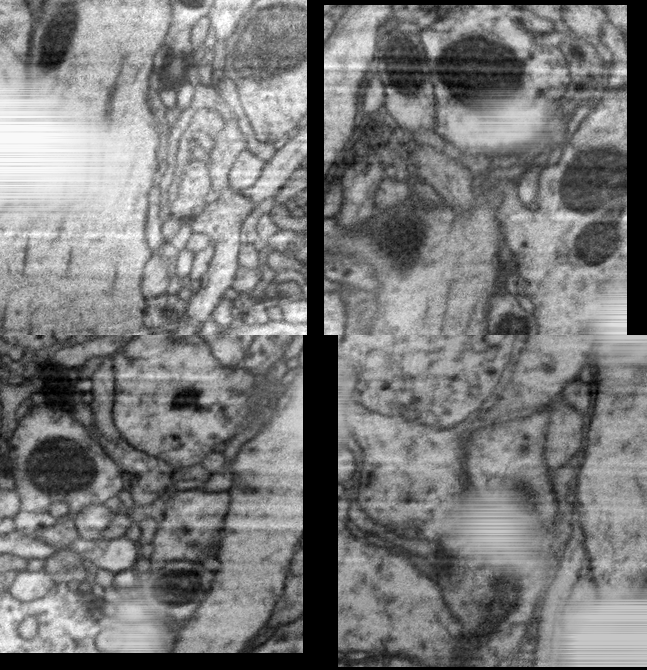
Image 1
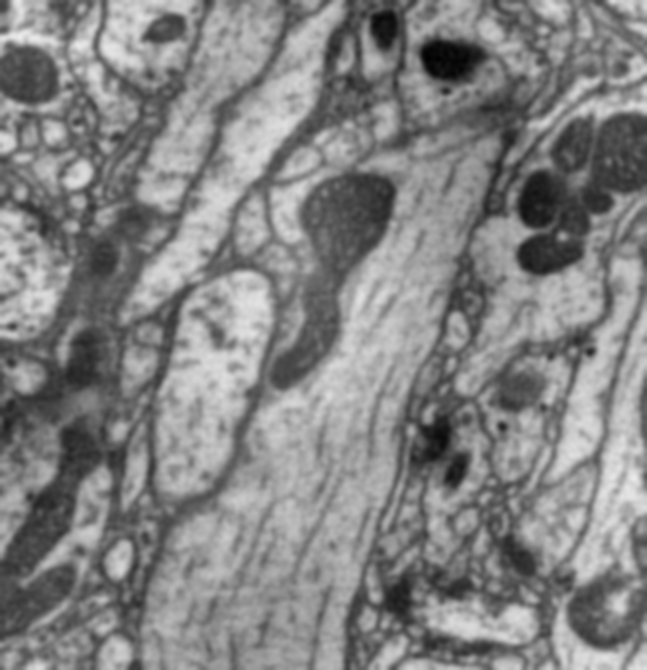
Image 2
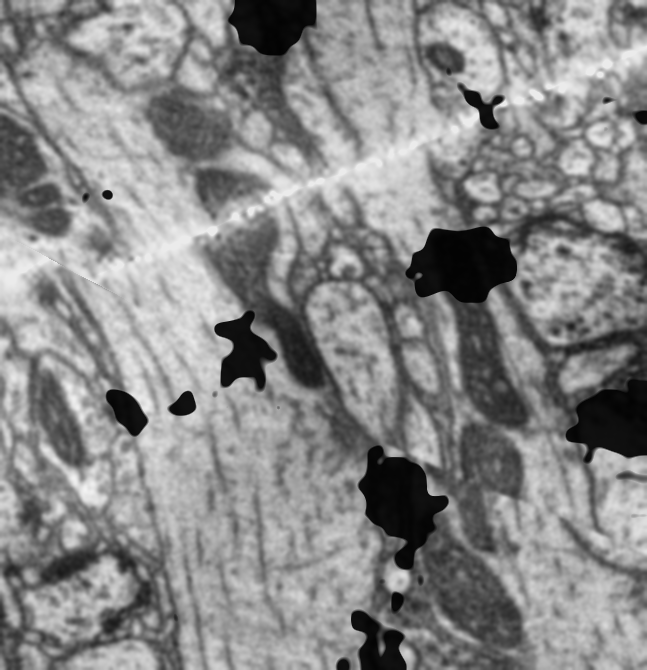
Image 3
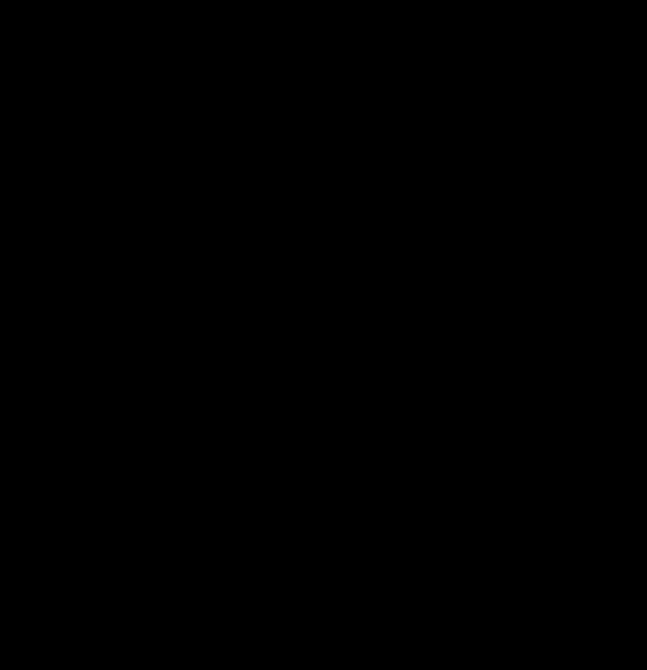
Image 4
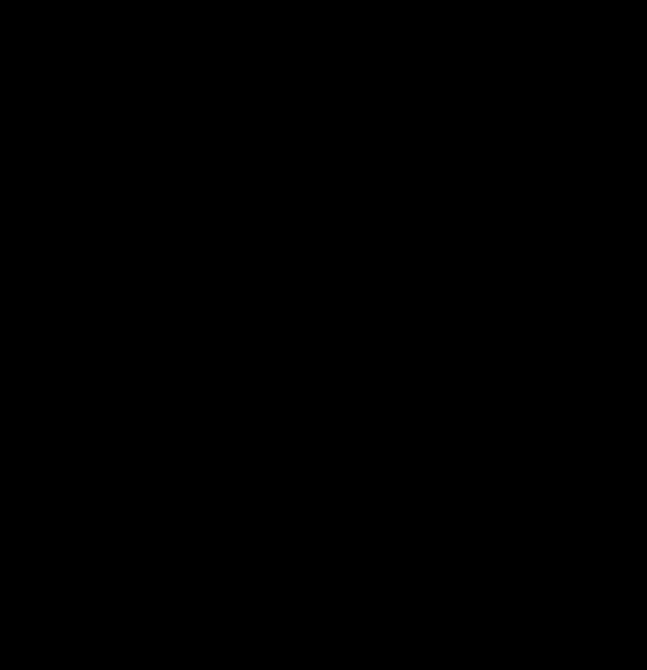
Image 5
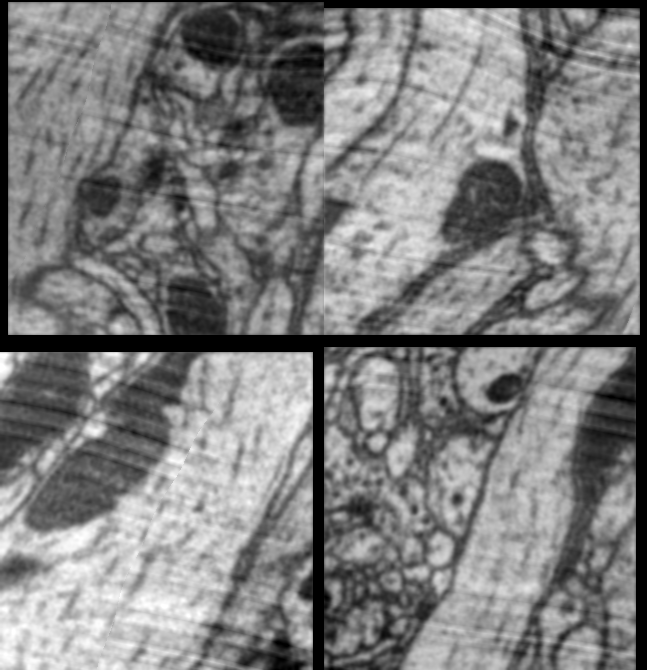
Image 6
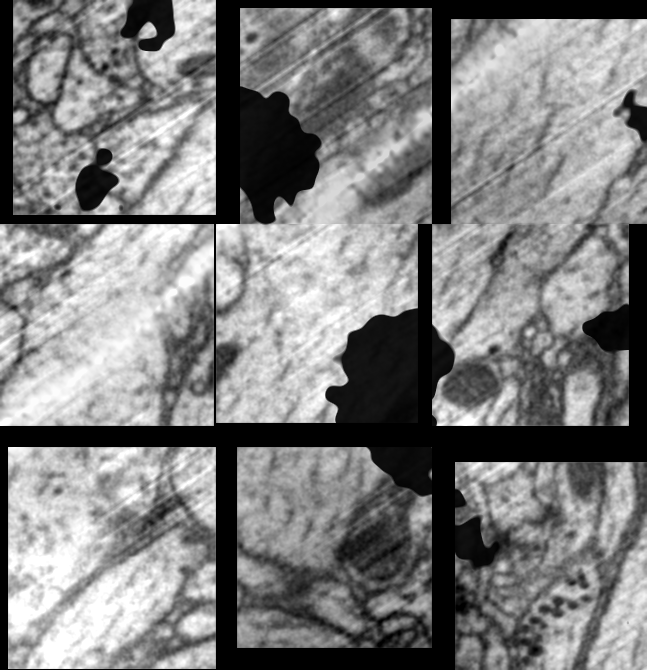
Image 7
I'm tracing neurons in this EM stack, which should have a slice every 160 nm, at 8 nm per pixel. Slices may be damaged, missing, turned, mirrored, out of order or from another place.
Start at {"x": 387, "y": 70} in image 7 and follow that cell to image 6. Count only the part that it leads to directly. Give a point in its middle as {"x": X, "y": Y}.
{"x": 100, "y": 359}

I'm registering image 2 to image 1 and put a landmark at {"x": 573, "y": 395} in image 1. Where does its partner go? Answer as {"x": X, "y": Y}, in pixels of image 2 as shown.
{"x": 143, "y": 349}

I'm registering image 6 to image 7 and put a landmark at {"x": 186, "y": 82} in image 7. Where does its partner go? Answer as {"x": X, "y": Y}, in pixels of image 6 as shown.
{"x": 504, "y": 402}

